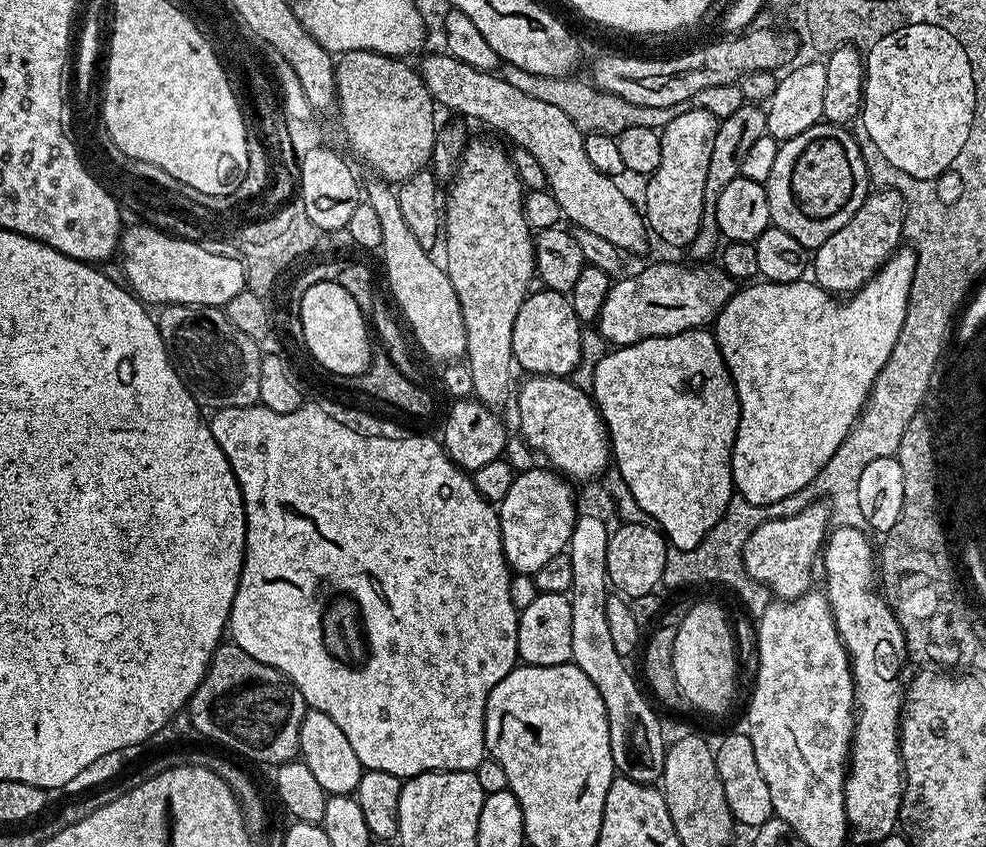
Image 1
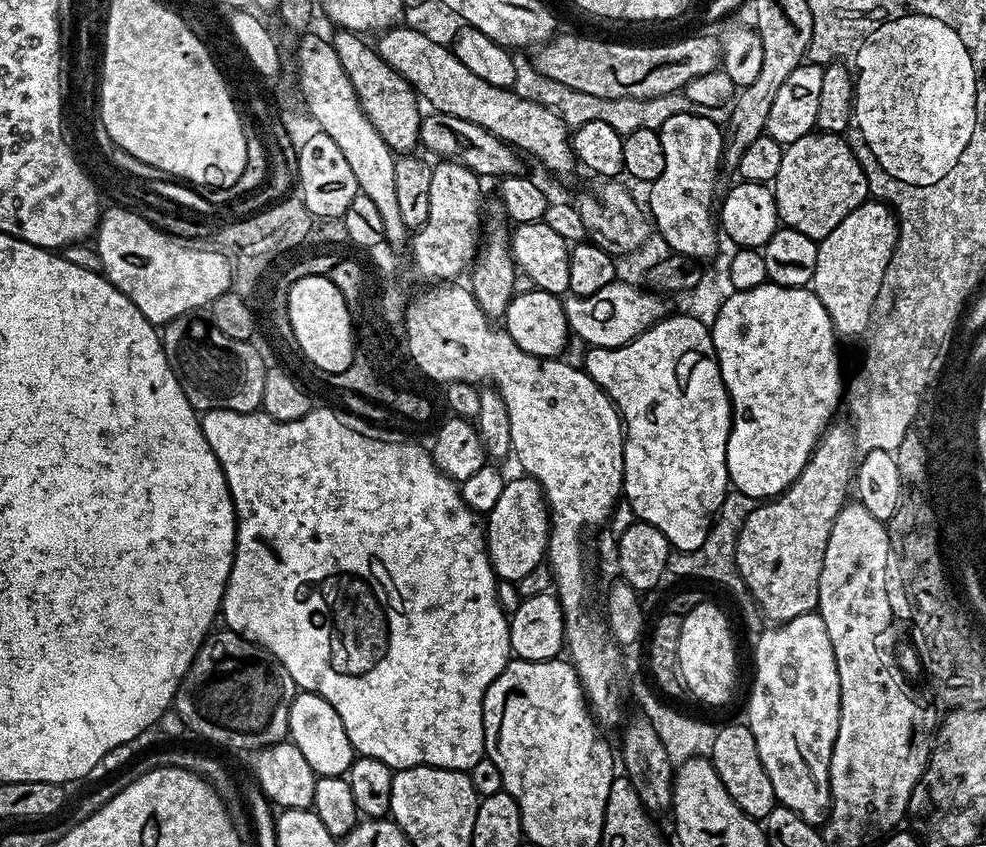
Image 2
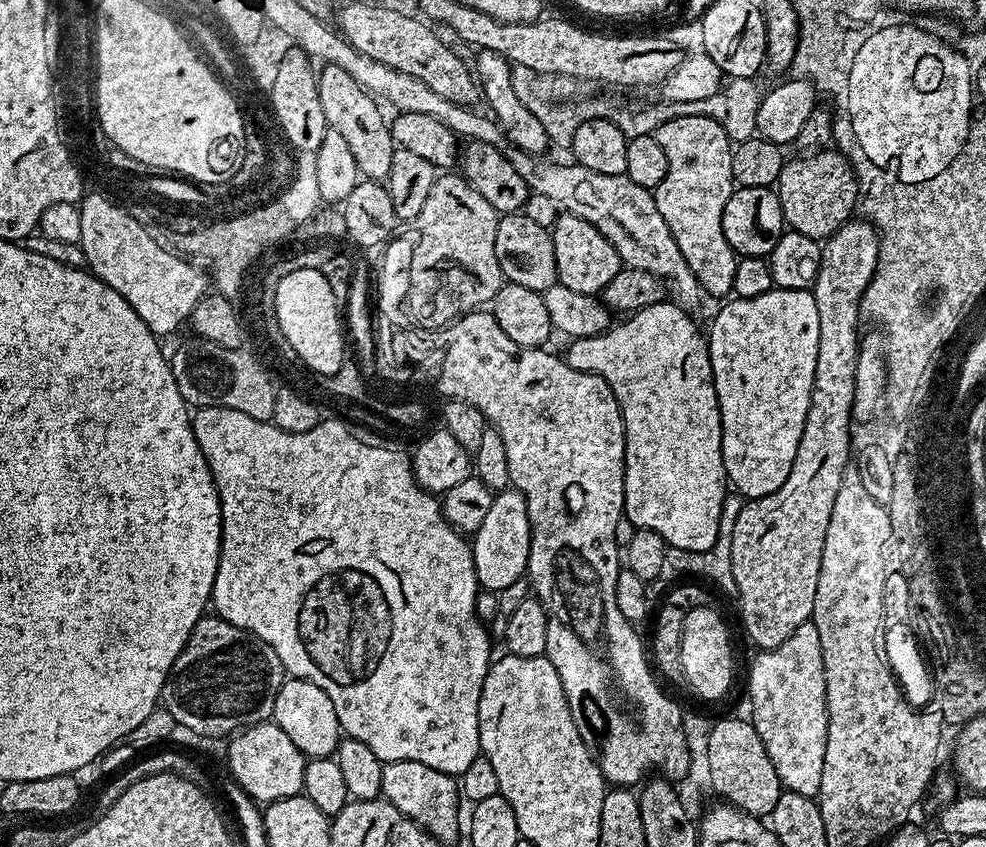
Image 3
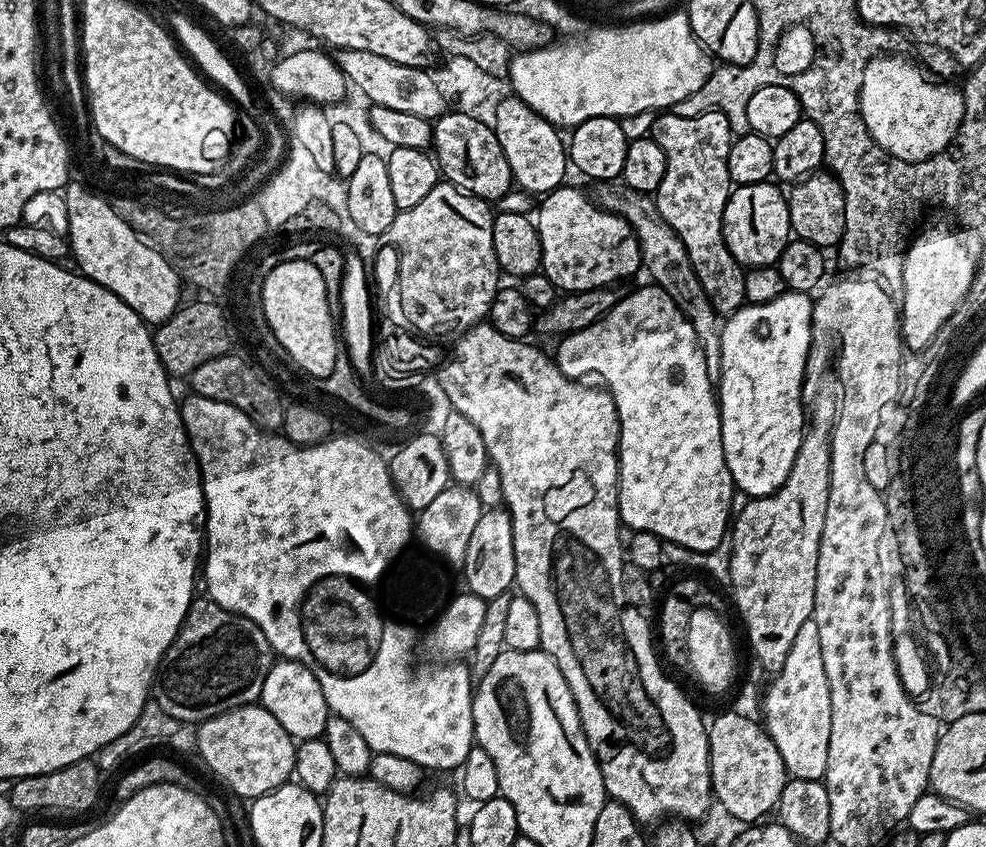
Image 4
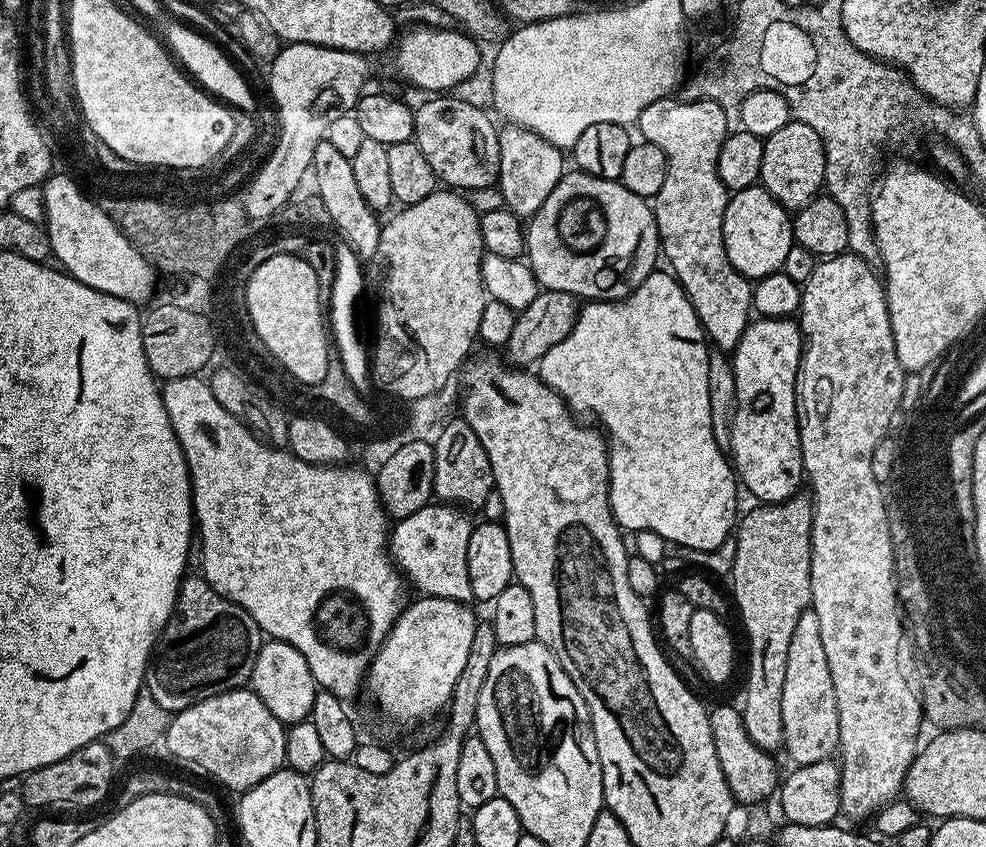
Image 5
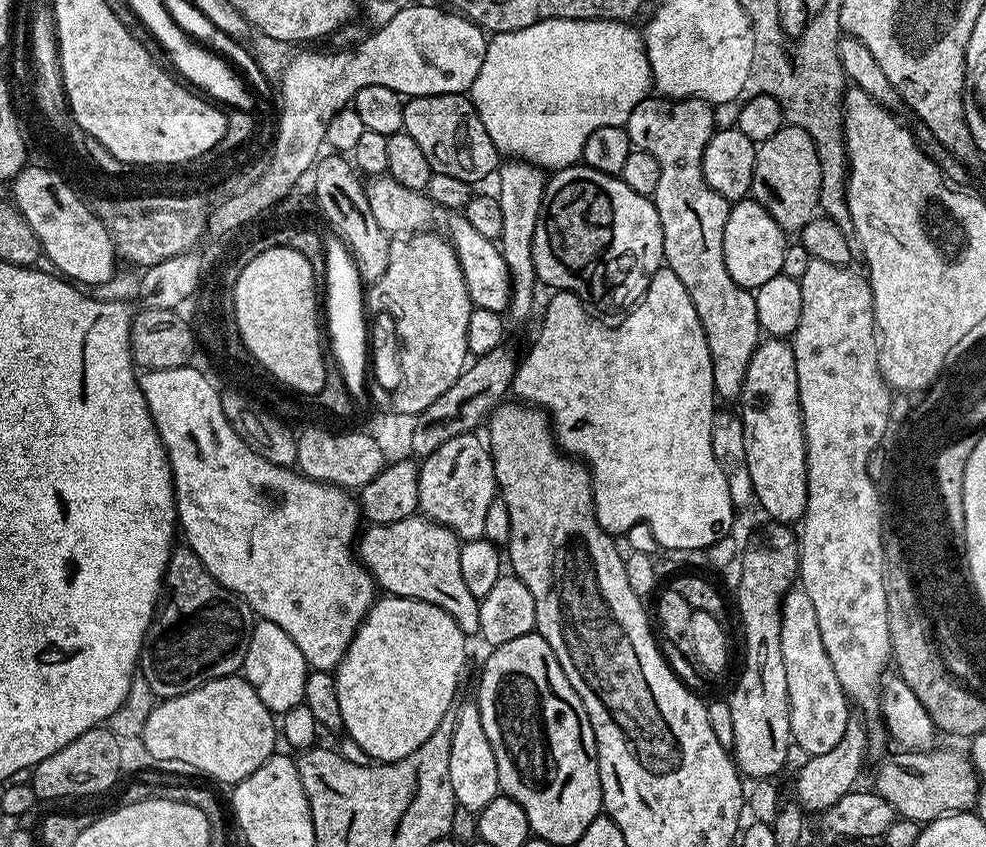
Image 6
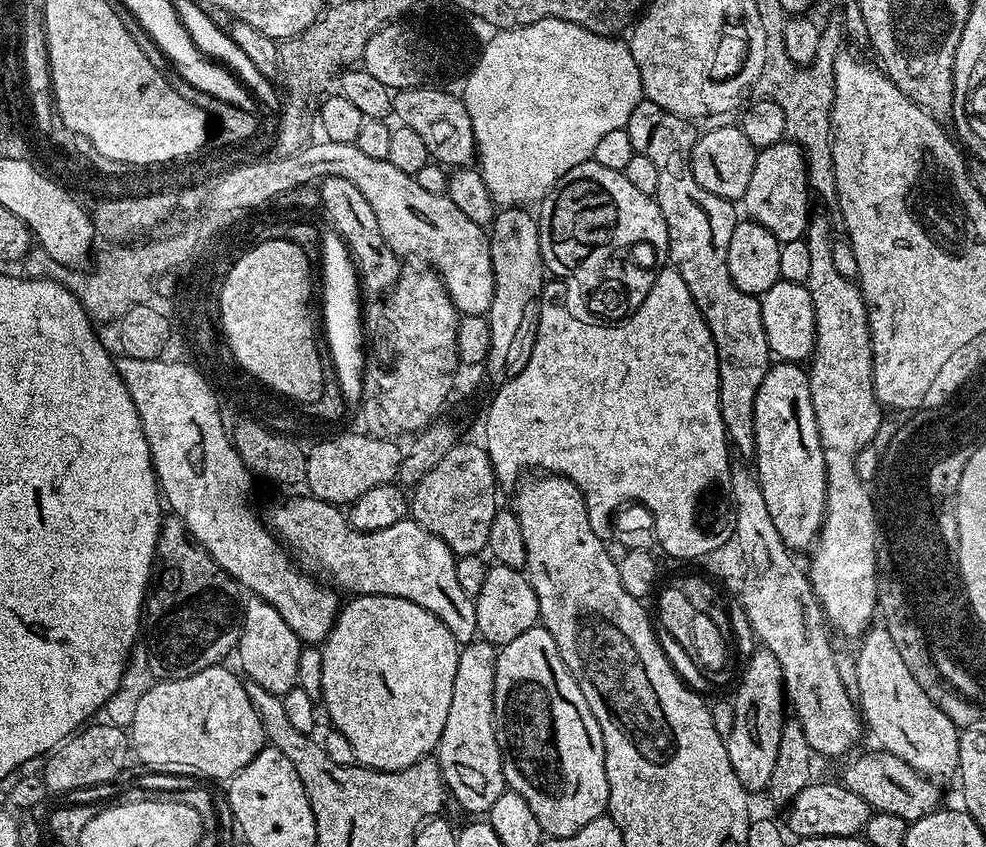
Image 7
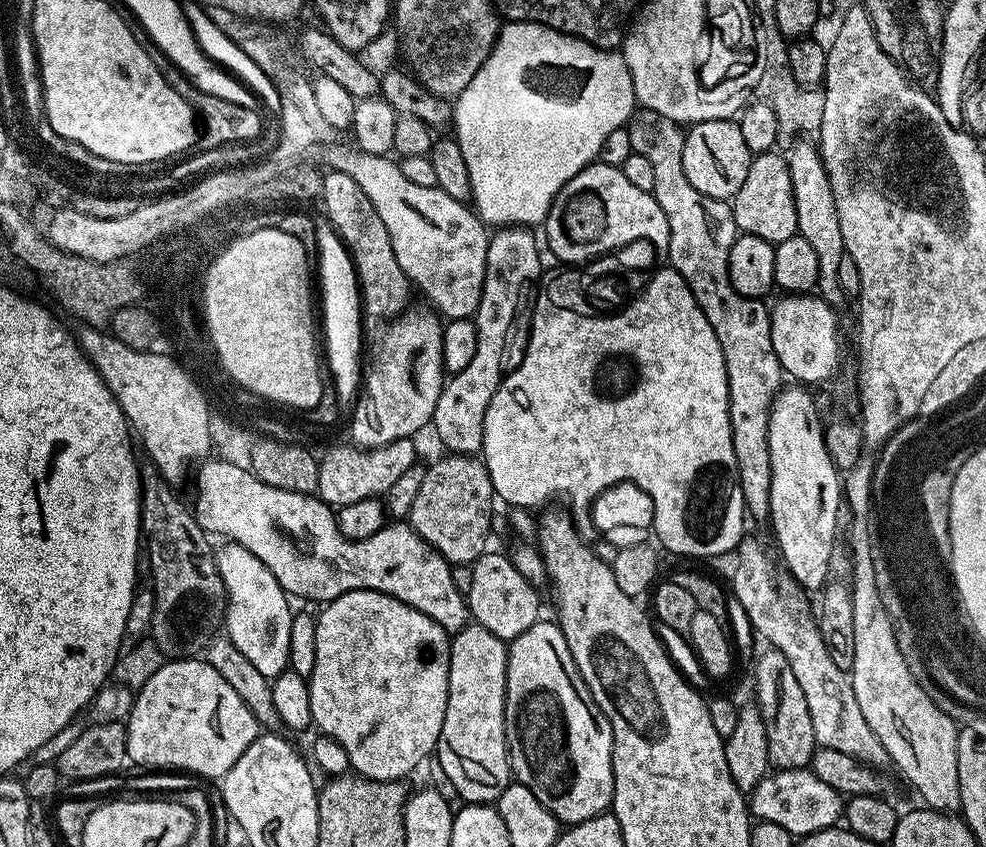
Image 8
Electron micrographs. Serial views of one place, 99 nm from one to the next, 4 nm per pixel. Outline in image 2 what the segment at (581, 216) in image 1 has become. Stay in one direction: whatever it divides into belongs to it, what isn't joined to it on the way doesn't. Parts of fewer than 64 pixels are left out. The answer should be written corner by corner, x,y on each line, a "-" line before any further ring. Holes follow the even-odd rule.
393,26
379,33
377,40
380,40
374,44
377,54
406,78
429,109
454,114
454,118
466,118
466,122
482,126
482,130
494,134
527,157
533,156
531,159
549,173
571,170
574,157
570,129
557,112
538,102
530,102
530,98
522,98
511,88
490,86
490,82
478,78
478,74
466,70
449,45
430,42
430,38
418,34
418,30

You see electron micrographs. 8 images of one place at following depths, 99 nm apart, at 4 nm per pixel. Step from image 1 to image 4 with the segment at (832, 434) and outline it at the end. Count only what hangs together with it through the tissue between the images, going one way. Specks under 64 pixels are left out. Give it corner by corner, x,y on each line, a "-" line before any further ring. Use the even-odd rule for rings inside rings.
785,290
778,298
761,304
745,303
743,308
733,312
723,321
720,329
722,350
720,351
720,379
718,381
718,403
720,406
720,425
722,426
722,450
726,458
726,466
732,475
732,483
739,491
745,492
749,498
774,494
786,482
790,470
794,466
794,458
798,458
798,446
802,446
802,438
806,431
806,400
800,395
804,392
804,380
808,371
808,351
812,345
812,301
807,292

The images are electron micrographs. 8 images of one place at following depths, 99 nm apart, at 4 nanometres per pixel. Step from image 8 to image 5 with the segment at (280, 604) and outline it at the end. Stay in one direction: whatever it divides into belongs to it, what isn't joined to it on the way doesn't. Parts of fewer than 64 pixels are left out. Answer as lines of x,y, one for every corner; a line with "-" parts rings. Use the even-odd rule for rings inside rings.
265,639
258,650
258,658
254,662
254,674
250,681
252,691
262,698
266,710
274,714
281,724
291,726
309,719
314,706
314,698
318,685
314,674
310,674
310,666
306,666
306,658
281,640

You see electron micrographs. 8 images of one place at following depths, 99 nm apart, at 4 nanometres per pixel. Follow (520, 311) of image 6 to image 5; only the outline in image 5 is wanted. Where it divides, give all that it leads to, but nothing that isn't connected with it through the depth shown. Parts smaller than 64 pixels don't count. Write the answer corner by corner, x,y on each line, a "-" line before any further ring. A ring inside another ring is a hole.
514,123
504,127
508,128
499,129
500,179
498,187
504,199
505,208
509,208
515,216
530,218
540,209
542,202
550,198
550,190
554,190
554,186
558,186
558,182
564,177
565,153
550,142
546,142
546,138
542,138
538,133
531,132
529,128
521,128

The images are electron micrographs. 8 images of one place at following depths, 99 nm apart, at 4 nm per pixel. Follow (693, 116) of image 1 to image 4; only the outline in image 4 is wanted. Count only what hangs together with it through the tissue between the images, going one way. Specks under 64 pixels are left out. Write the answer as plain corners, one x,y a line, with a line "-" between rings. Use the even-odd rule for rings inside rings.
671,110
657,115
652,121
651,137
662,146
666,154
666,178
662,178
662,186
654,194
656,213
661,220
665,220
674,230
676,237
685,247
686,254
710,300
710,306
716,311
717,317
727,318
739,308
743,308
744,299
744,274
745,269
737,265
736,259
724,241
724,207
728,201
728,193
734,185
728,176
728,155
734,135
725,114
718,111
709,111
698,114
697,117
683,117
674,114

